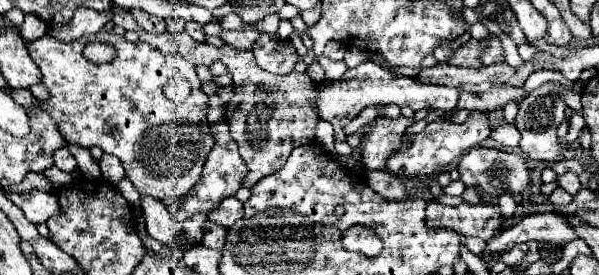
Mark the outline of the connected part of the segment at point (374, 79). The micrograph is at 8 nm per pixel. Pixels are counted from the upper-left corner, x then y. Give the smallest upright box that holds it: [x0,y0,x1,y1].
[314,61,458,155]

